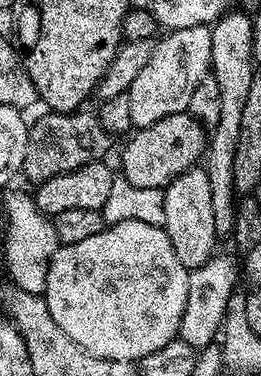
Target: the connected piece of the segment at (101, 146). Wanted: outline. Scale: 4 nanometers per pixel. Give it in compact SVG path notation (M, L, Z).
M46 111L37 121L29 124L27 138L27 154L23 176L33 186L47 182L47 178L55 178L59 174L67 174L79 166L96 164L106 159L109 152L110 133L101 128L99 118L92 111L75 112Z

